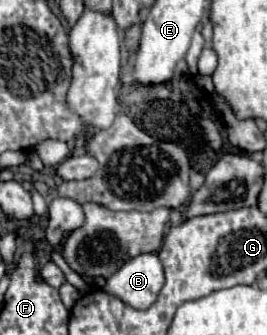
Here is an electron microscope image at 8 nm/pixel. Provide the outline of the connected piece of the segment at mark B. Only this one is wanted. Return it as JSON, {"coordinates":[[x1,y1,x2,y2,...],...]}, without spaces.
{"coordinates":[[144,253,126,261,102,289,134,309,148,309,164,285,164,269,156,253]]}

